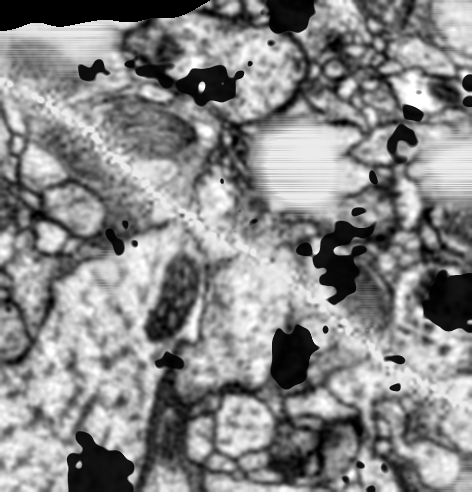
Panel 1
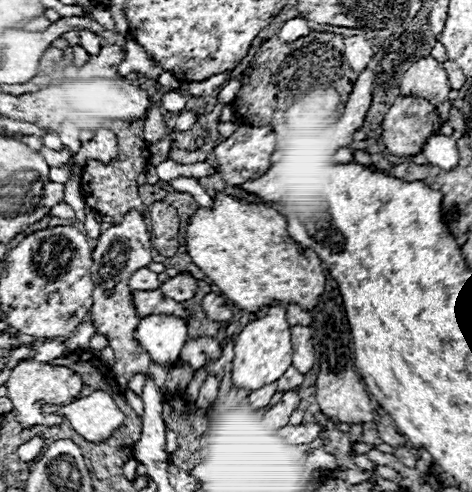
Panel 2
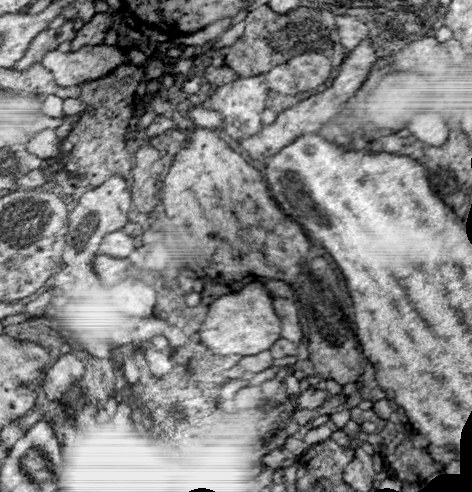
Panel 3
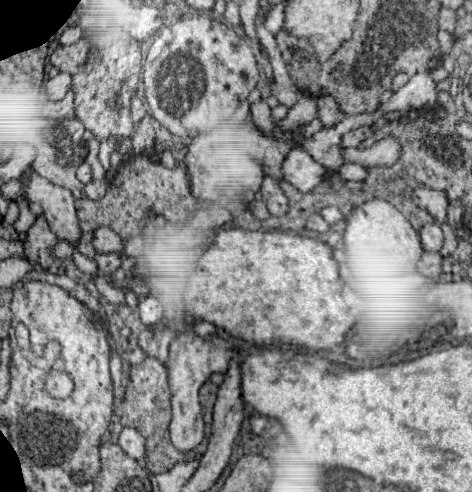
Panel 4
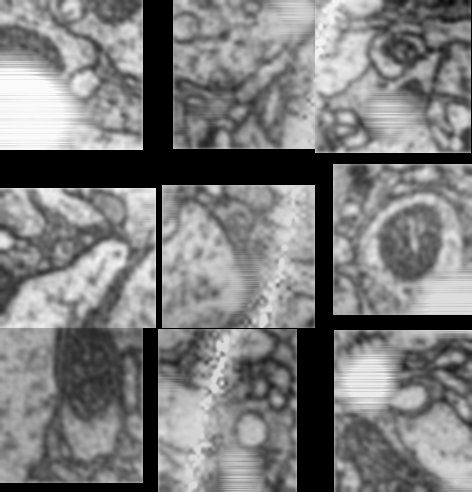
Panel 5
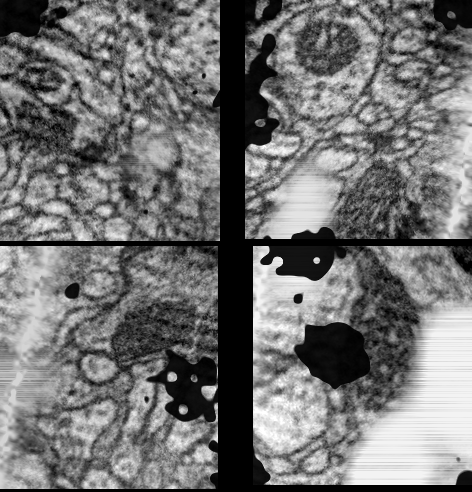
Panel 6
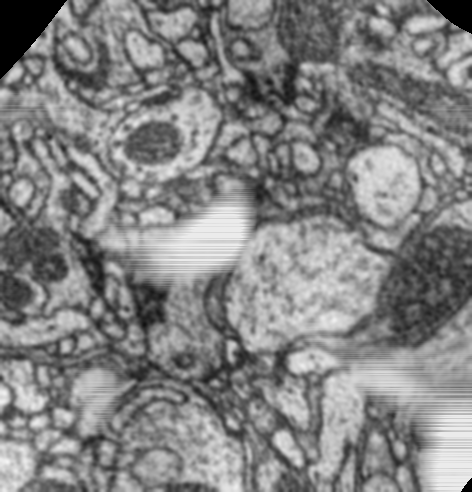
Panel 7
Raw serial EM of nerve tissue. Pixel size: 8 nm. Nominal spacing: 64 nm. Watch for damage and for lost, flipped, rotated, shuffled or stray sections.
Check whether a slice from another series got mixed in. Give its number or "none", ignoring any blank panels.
none

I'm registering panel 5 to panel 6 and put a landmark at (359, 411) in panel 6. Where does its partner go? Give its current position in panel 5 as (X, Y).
(113, 408)

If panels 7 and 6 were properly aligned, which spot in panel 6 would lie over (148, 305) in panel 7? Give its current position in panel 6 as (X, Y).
(153, 154)

